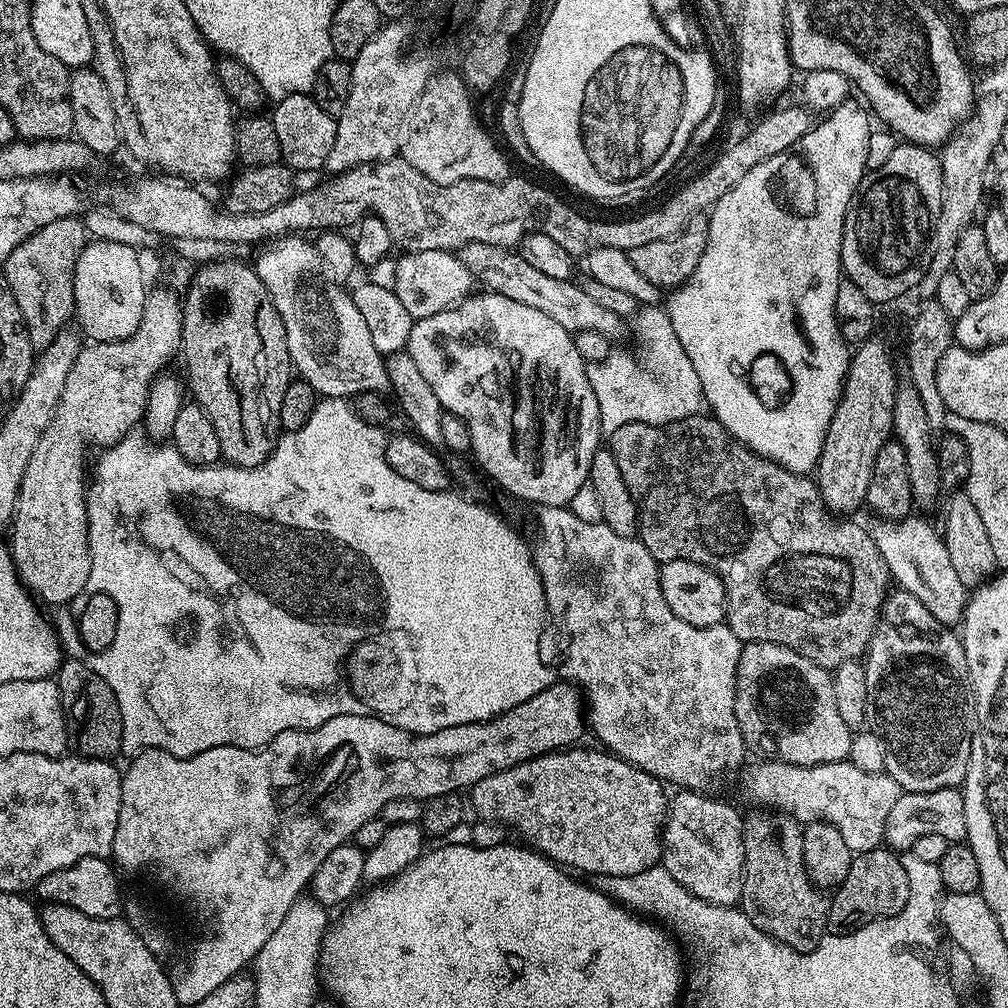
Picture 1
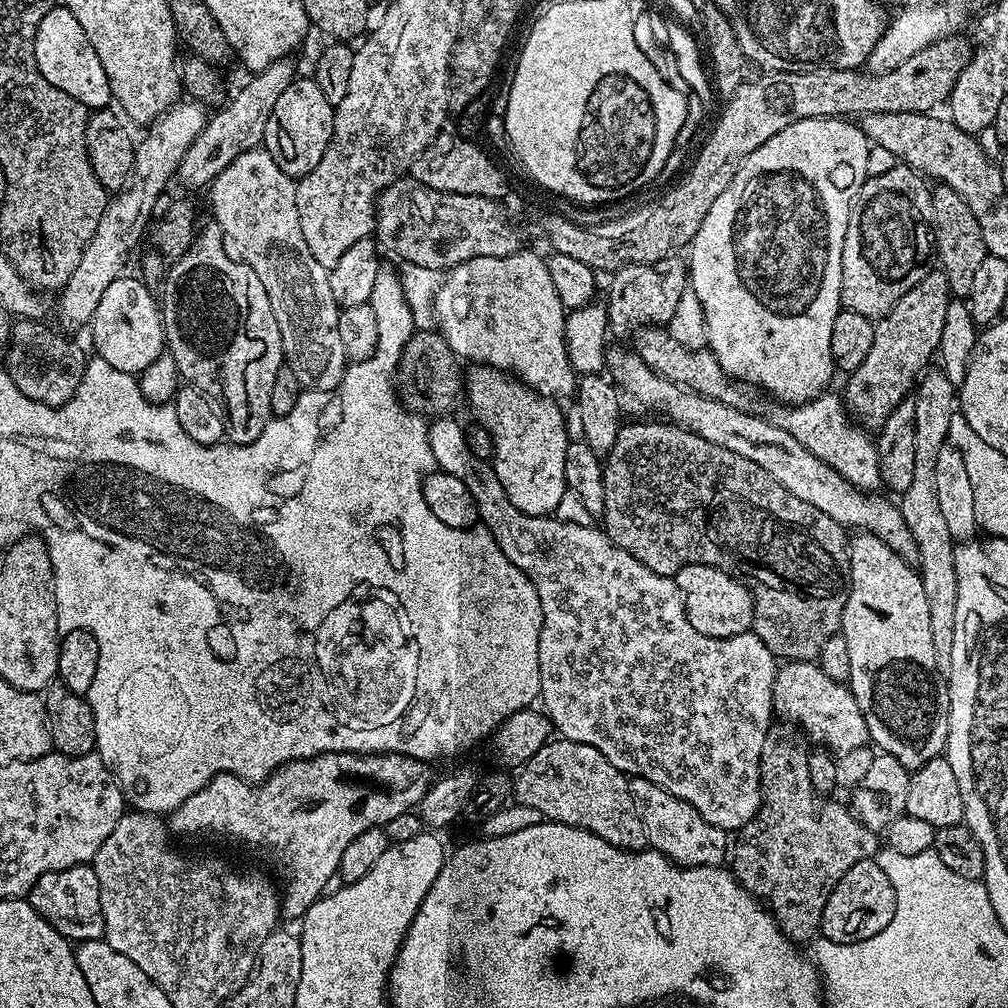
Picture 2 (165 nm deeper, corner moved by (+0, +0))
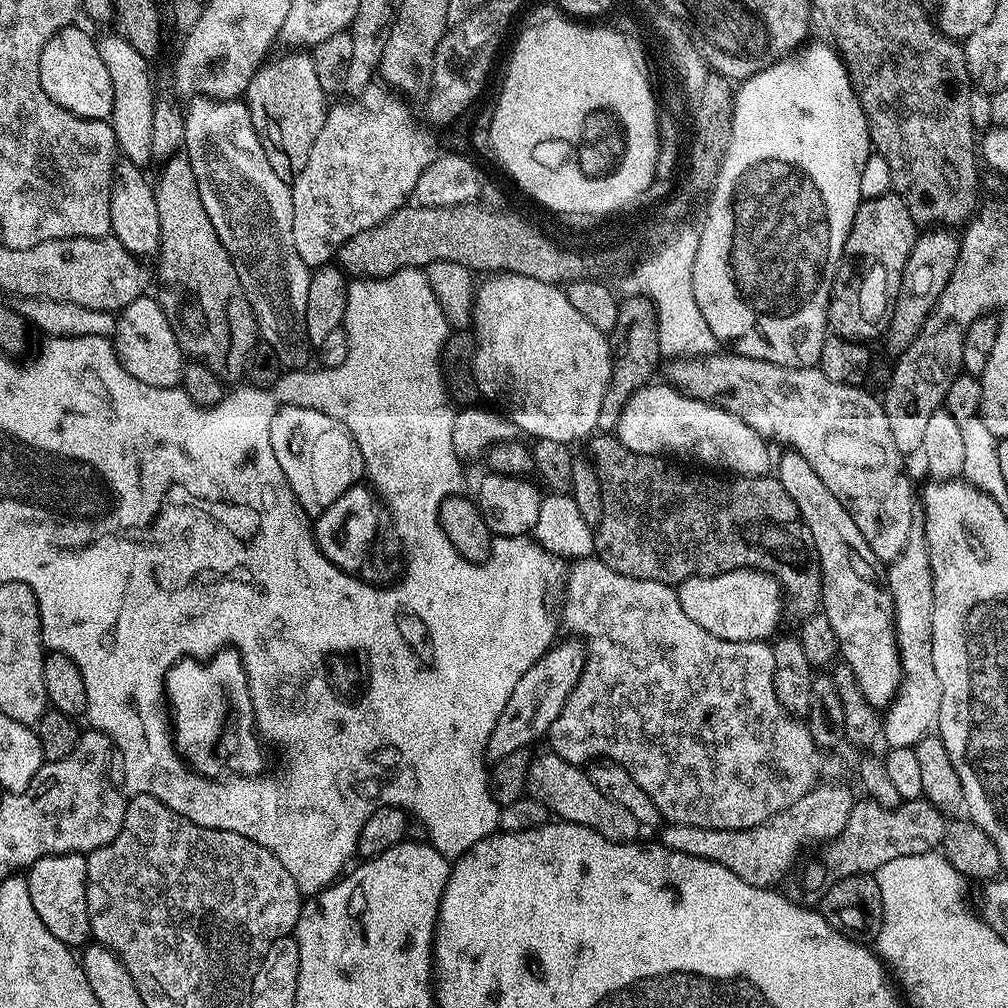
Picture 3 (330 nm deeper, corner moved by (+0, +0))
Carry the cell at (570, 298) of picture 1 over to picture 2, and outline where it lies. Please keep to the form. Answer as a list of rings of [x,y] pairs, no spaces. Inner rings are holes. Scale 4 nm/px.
[[[624,348],[610,349],[608,368],[613,381],[625,393],[628,391],[634,399],[641,400],[648,408],[658,408],[666,412],[671,423],[679,424],[689,432],[698,433],[702,438],[706,438],[706,442],[714,442],[714,446],[726,446],[726,450],[734,450],[734,454],[742,454],[742,458],[758,462],[758,466],[762,466],[766,474],[782,482],[782,486],[786,486],[790,494],[802,498],[802,502],[810,502],[810,506],[818,506],[822,514],[830,514],[830,518],[843,524],[845,529],[870,532],[882,538],[886,546],[893,548],[905,560],[912,562],[917,559],[916,543],[895,503],[891,504],[890,501],[876,496],[880,494],[869,494],[857,488],[836,469],[810,454],[810,450],[806,450],[806,446],[802,446],[798,438],[778,426],[769,424],[763,415],[734,410],[714,398],[706,398],[689,388],[672,384],[654,370],[650,370],[650,366],[646,366],[646,362],[634,350],[628,349],[627,352]]]

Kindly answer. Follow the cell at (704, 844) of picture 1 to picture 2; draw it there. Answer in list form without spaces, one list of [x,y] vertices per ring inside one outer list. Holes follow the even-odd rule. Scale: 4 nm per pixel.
[[[633,776],[628,781],[630,794],[634,798],[640,817],[644,823],[645,841],[666,859],[685,868],[710,866],[715,868],[725,863],[730,852],[730,836],[725,829],[714,826],[694,810],[682,798],[674,798],[654,782],[641,776]]]

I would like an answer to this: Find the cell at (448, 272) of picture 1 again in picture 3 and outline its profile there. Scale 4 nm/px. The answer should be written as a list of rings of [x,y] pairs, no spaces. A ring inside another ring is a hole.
[[[492,274],[485,280],[488,281],[480,284],[474,293],[474,374],[481,397],[503,409],[525,437],[569,446],[575,445],[575,440],[587,441],[597,431],[598,410],[602,410],[604,395],[612,382],[609,337],[594,330],[570,306],[563,287],[511,274]]]

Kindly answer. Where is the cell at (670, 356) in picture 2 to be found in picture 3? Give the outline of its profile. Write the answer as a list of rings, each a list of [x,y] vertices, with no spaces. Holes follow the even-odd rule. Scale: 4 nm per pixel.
[[[724,350],[713,355],[669,359],[667,364],[667,383],[677,388],[679,392],[685,392],[687,396],[693,396],[699,400],[707,400],[715,408],[721,408],[730,414],[734,414],[734,418],[742,418],[742,422],[746,422],[746,426],[750,426],[750,430],[757,432],[763,440],[767,440],[773,445],[784,444],[780,446],[802,454],[802,458],[806,458],[806,462],[810,462],[810,466],[814,466],[814,474],[818,474],[818,478],[822,478],[822,482],[826,482],[826,486],[830,486],[833,494],[840,499],[842,506],[846,506],[850,518],[854,518],[854,526],[858,526],[858,530],[862,530],[862,538],[866,538],[870,550],[874,550],[877,561],[891,562],[897,560],[904,553],[904,547],[914,527],[914,521],[912,521],[912,480],[908,477],[907,470],[904,469],[906,457],[900,453],[898,446],[894,446],[894,434],[890,434],[890,418],[886,418],[886,410],[879,395],[871,396],[866,390],[867,387],[864,386],[830,382],[830,378],[826,378],[826,374],[822,374],[819,367],[816,366],[811,368],[787,368],[786,366],[778,366],[774,362],[762,362],[758,358],[737,356],[731,350]]]

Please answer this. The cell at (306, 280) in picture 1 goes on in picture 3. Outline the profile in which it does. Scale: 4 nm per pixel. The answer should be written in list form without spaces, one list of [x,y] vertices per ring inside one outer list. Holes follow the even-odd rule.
[[[201,96],[189,104],[192,105],[189,108],[187,105],[184,118],[184,151],[194,168],[202,206],[206,206],[210,222],[214,222],[214,230],[234,262],[238,282],[242,282],[242,290],[256,316],[259,339],[275,350],[285,369],[303,369],[310,351],[304,331],[312,272],[298,255],[298,246],[294,246],[294,202],[289,181],[274,174],[274,166],[270,166],[270,158],[266,158],[266,150],[254,130],[250,110],[243,99],[218,100]]]

